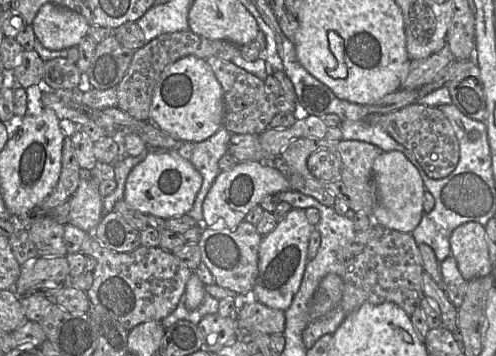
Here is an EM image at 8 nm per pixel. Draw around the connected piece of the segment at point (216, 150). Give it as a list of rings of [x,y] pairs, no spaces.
[[[221,127],[214,135],[202,142],[184,142],[177,155],[189,161],[201,174],[202,186],[195,198],[192,209],[187,213],[199,224],[203,221],[202,205],[216,177],[221,172],[218,162],[228,153],[231,133]]]

